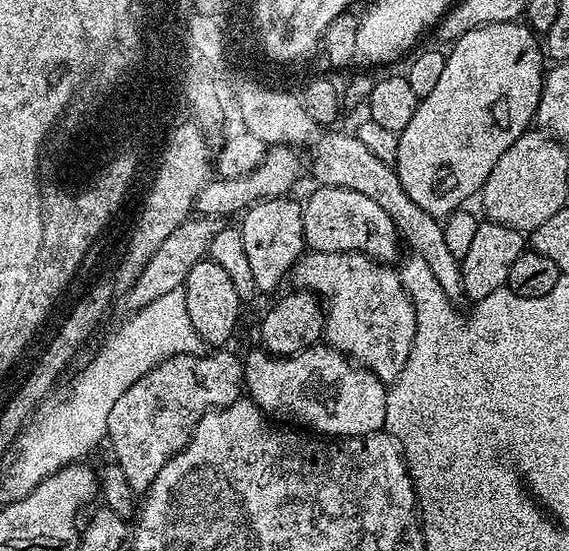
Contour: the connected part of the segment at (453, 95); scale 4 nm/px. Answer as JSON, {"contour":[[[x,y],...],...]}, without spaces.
{"contour":[[[513,21],[511,23],[486,24],[470,29],[469,32],[451,44],[452,52],[447,52],[437,87],[417,102],[414,117],[410,117],[410,125],[406,125],[406,129],[398,132],[397,159],[394,164],[396,176],[398,181],[402,181],[402,189],[406,189],[406,197],[410,197],[410,201],[414,201],[414,205],[418,205],[418,209],[424,209],[426,213],[437,217],[447,217],[452,212],[461,210],[467,204],[464,202],[472,194],[475,196],[481,190],[487,177],[490,176],[491,169],[498,161],[498,157],[502,157],[502,153],[506,153],[506,149],[510,149],[510,145],[514,145],[514,141],[518,141],[518,137],[522,137],[525,131],[533,126],[546,74],[546,66],[544,67],[546,55],[542,50],[541,40],[536,39],[539,39],[537,32],[533,31],[527,22]]]}

